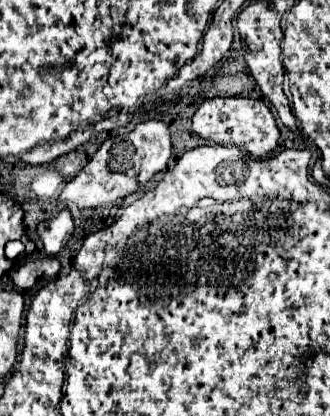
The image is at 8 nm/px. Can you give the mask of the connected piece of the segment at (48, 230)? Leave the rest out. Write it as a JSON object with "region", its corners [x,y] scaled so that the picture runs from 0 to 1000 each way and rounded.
{"region":[[[191,505],[185,514],[173,514],[161,529],[148,534],[124,534],[112,543],[112,567],[118,577],[130,582],[130,596],[148,615],[167,615],[185,591],[191,591],[191,577],[203,572],[203,563],[221,558],[221,529],[215,529],[215,514],[209,505]]]}

